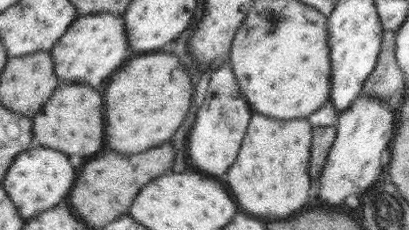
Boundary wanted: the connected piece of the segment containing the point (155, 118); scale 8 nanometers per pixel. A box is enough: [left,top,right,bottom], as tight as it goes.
[103,53,193,153]

